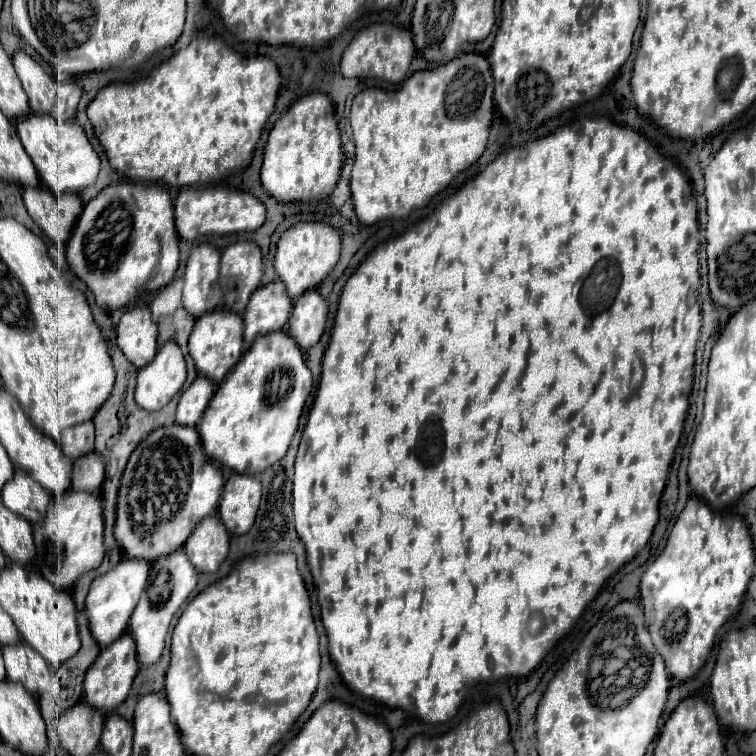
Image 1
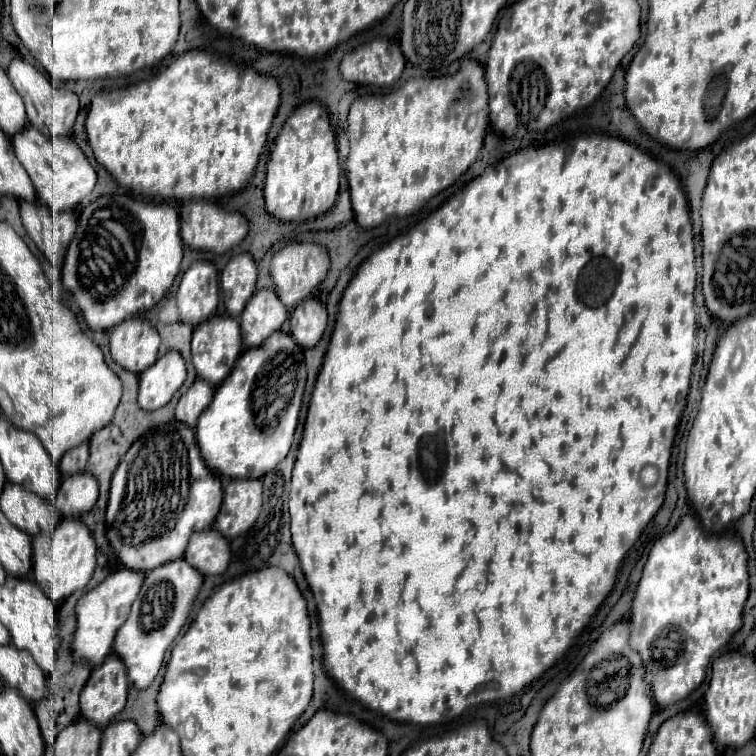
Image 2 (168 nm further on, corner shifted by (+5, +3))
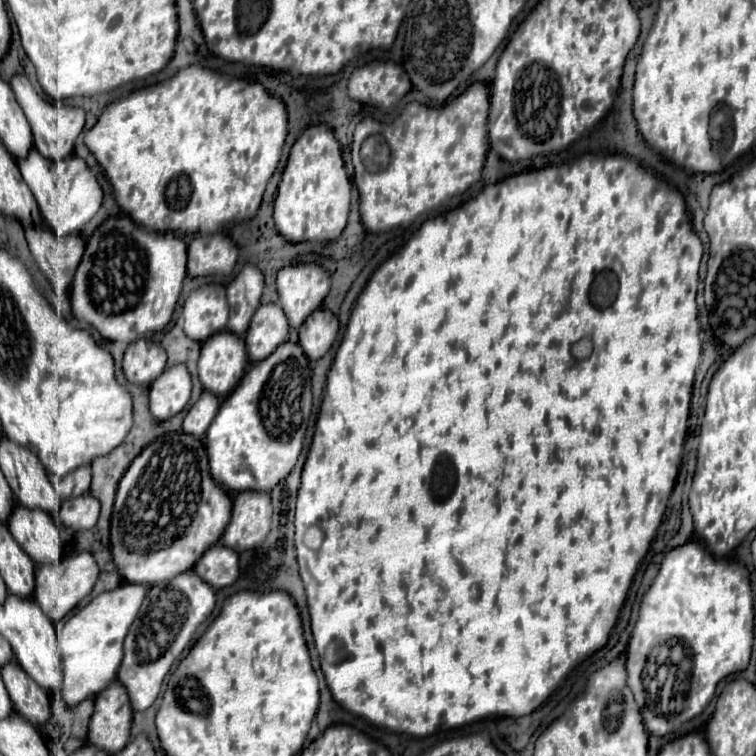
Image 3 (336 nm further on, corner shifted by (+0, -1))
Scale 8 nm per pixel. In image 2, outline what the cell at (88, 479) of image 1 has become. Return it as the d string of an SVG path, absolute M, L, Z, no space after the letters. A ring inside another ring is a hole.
M75 473L63 479L59 493L57 493L57 509L61 515L75 515L81 517L87 513L99 495L97 479L91 473Z

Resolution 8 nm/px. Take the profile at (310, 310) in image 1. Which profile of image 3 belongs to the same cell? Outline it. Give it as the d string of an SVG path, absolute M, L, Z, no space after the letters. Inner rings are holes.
M316 309L300 327L300 345L310 361L328 353L338 335L338 319L328 309Z

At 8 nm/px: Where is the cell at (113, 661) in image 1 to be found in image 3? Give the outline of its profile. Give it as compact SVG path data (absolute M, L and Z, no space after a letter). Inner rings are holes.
M114 681L96 697L94 715L90 719L88 743L112 755L120 753L130 743L130 727L132 707L126 687L120 681Z

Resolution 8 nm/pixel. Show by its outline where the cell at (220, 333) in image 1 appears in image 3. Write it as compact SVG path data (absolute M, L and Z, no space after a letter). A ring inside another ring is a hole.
M220 331L202 343L198 373L206 391L216 397L230 395L248 369L244 339L234 333Z

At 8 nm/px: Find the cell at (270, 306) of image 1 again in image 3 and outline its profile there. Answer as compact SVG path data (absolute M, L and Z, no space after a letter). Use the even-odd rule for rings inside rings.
M268 303L260 305L250 321L250 329L244 337L248 357L250 361L262 361L266 359L282 341L288 341L288 321L280 305Z

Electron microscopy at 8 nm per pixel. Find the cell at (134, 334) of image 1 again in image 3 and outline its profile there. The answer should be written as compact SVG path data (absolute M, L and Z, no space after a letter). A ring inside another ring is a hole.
M138 339L128 345L122 361L124 377L136 385L150 385L166 367L166 351L150 339Z

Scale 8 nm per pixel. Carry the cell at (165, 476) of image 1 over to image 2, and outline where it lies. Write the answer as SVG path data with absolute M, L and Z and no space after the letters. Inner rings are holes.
M181 421L153 427L129 447L113 475L107 505L107 539L127 569L155 569L183 557L189 537L213 525L221 499L221 481L201 461L193 429Z

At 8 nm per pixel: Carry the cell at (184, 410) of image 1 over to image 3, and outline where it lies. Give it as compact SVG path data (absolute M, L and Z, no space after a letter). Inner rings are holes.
M208 391L200 395L200 399L192 405L188 415L184 417L184 431L192 437L202 439L206 435L206 429L210 427L210 421L214 419L214 413L218 413L220 399Z

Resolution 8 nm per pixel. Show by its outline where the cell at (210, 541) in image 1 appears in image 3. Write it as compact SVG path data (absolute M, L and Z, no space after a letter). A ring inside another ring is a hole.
M218 543L202 555L202 559L196 563L194 571L214 589L228 587L238 579L238 573L240 573L238 553L224 547L222 543Z

